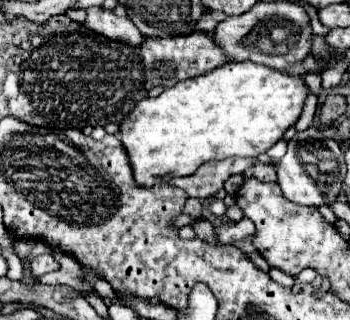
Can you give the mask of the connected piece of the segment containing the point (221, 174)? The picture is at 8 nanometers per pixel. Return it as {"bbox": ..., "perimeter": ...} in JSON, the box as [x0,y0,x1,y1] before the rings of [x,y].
{"bbox":[170,158,254,200],"perimeter":[[[228,158],[222,162],[206,162],[192,176],[172,178],[170,184],[186,190],[186,194],[192,198],[206,200],[214,196],[230,176],[244,174],[244,170],[250,168],[252,164],[254,158]]]}

